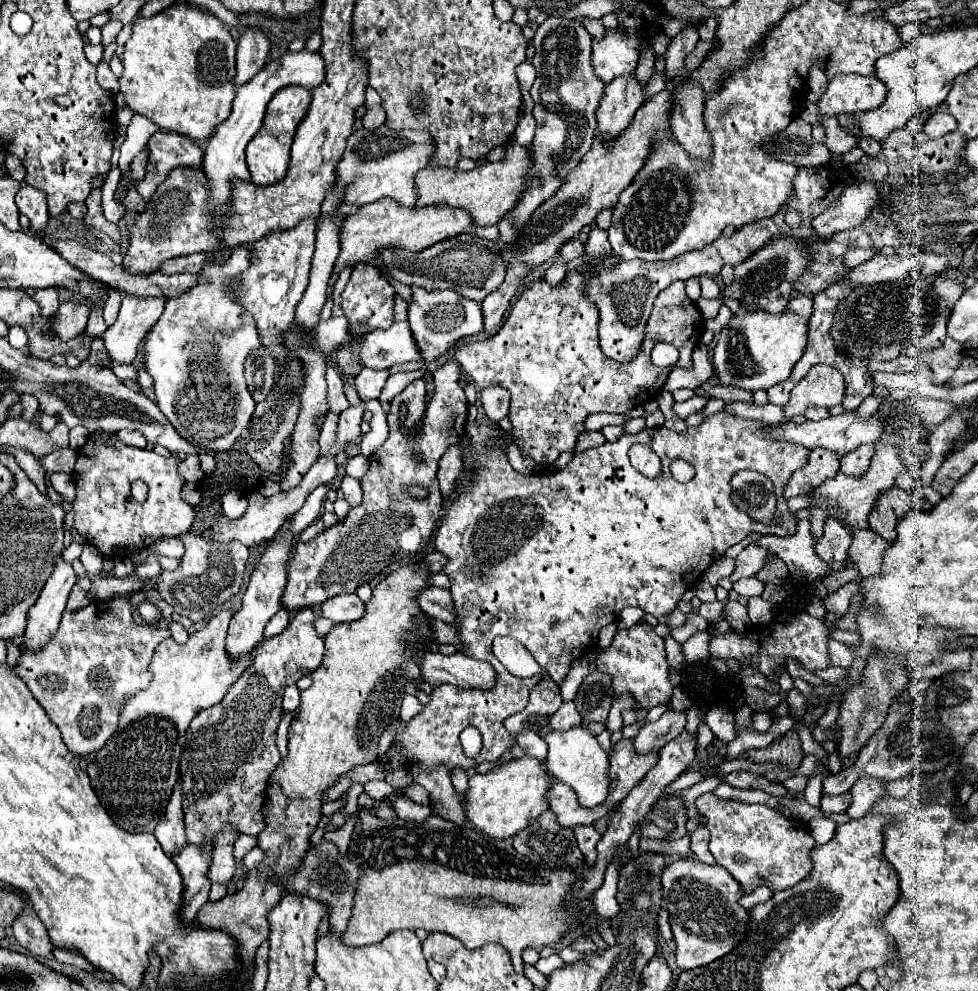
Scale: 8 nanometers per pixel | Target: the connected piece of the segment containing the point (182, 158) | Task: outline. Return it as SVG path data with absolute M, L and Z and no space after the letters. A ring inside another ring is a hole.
M156 132L148 142L148 172L144 180L136 182L136 192L148 202L156 192L156 186L164 182L170 170L188 166L200 170L204 150L200 144L174 132Z

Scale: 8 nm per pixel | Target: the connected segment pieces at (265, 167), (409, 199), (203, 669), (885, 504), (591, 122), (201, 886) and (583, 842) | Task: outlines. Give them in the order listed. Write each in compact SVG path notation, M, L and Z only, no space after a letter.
M286 86L274 94L274 98L270 100L270 104L266 108L266 118L264 118L262 128L258 130L258 134L250 140L250 144L246 148L246 160L248 160L248 168L250 168L254 184L268 186L268 184L276 184L278 180L282 180L286 176L288 162L290 162L292 138L296 134L298 124L302 122L302 118L308 112L310 100L312 100L310 92L304 90L302 86Z
M386 124L376 130L356 130L348 142L342 156L342 162L338 164L338 182L336 186L344 188L344 202L346 204L370 204L380 198L394 198L404 206L416 206L416 188L414 188L414 176L428 166L428 158L432 158L432 136L428 130L392 130Z
M230 608L212 616L204 628L190 634L190 640L186 644L176 644L172 638L160 642L150 664L150 672L154 674L154 678L146 690L138 692L136 698L128 700L122 706L118 728L124 730L136 718L158 716L158 718L170 718L176 730L184 734L188 730L190 720L200 710L218 704L232 686L232 682L236 682L240 674L252 664L252 654L248 654L244 662L228 662L226 632L228 632L228 622L234 614L236 610Z
M892 488L880 494L874 502L874 508L868 516L870 528L880 534L884 540L892 542L896 538L896 520L904 518L910 510L928 510L930 504L926 498L918 496L916 492L906 492L902 488Z
M548 16L534 34L534 48L536 54L532 64L536 68L536 82L530 88L534 100L534 118L536 118L536 136L534 142L528 146L532 156L532 170L540 176L530 184L524 192L522 200L510 210L500 222L500 242L516 242L520 230L530 220L532 212L554 194L554 190L562 184L564 176L582 160L582 156L590 150L594 132L596 132L596 118L594 112L600 104L604 94L604 82L596 78L592 72L590 56L592 56L592 38L584 30L578 20L564 20Z
M186 846L180 854L172 858L176 868L180 870L184 882L184 906L180 908L182 924L192 924L198 910L208 902L210 880L206 878L208 866L212 862L212 850L208 846Z
M576 826L574 832L576 832L578 848L582 850L588 866L594 866L594 864L596 864L596 858L598 858L596 844L598 844L598 840L602 838L602 834L600 834L596 828L590 828L590 826Z

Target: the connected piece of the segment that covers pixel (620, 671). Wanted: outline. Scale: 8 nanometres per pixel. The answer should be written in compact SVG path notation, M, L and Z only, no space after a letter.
M634 624L628 630L618 630L610 648L600 652L600 658L594 662L600 672L608 672L614 676L614 692L616 696L622 692L632 692L640 704L640 708L650 710L658 704L668 704L672 696L672 684L668 680L670 666L666 662L664 640L654 632L650 624Z

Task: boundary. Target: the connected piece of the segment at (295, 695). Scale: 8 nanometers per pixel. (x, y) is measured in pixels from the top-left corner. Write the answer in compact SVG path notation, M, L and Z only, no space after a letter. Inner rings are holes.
M288 686L284 690L284 712L298 710L298 704L300 704L300 690L296 686Z

